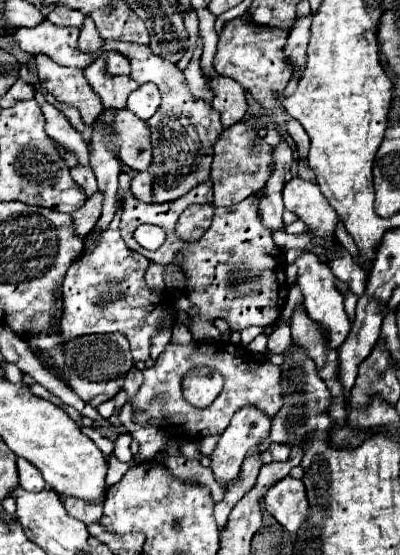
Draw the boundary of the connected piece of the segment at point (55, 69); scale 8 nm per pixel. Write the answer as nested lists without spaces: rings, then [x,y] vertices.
[[[36,54],[36,64],[42,88],[46,88],[46,92],[52,94],[60,104],[76,108],[82,122],[92,126],[104,106],[92,86],[88,86],[84,74],[80,74],[80,68],[58,66],[50,58],[44,58],[44,54]]]

